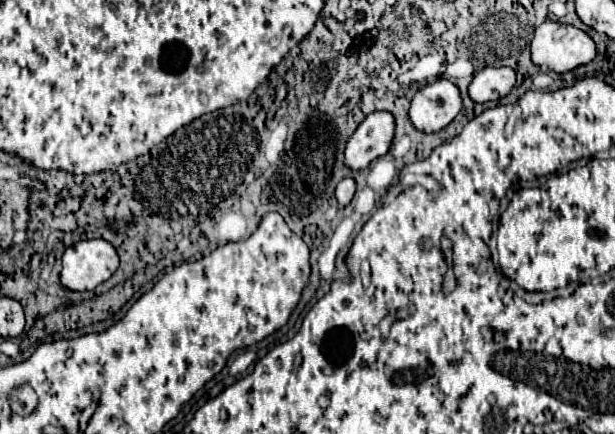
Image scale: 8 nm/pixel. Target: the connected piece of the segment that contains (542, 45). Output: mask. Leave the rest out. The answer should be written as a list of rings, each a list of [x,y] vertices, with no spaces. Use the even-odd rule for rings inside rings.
[[[544,21],[532,39],[532,61],[556,73],[572,71],[596,57],[596,45],[588,33],[574,25]]]

